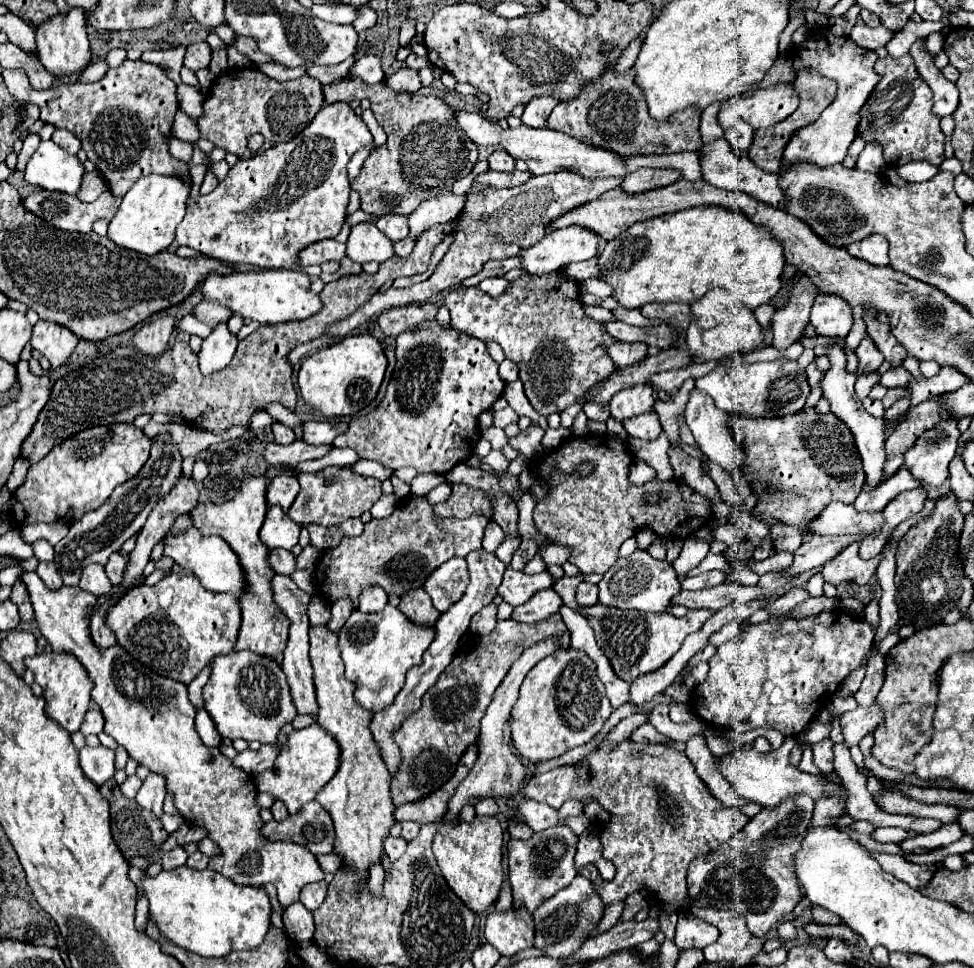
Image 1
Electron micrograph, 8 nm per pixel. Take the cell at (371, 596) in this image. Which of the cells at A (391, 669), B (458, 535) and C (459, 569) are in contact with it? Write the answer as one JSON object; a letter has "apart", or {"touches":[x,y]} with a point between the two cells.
{"A":{"touches":[372,612]},"B":{"touches":[370,586]},"C":"apart"}

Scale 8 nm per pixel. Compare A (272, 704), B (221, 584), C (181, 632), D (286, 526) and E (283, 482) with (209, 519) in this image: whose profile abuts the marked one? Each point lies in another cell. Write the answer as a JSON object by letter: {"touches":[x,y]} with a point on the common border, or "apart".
{"A":{"touches":[259,654]},"B":{"touches":[230,549]},"C":{"touches":[240,624]},"D":{"touches":[259,531]},"E":{"touches":[267,483]}}

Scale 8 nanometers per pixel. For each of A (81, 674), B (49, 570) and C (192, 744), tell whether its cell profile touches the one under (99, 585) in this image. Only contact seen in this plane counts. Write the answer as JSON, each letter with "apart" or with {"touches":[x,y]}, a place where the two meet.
{"A":"apart","B":"apart","C":{"touches":[88,591]}}

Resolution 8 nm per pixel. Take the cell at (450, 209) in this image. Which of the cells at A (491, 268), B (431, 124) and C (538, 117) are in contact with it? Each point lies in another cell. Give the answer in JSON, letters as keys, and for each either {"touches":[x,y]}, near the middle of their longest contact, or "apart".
{"A":"apart","B":{"touches":[429,198]},"C":"apart"}

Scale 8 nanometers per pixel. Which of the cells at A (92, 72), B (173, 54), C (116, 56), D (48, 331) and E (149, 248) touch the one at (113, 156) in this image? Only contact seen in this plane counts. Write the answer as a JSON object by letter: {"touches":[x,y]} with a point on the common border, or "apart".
{"A":{"touches":[94,81]},"B":{"touches":[162,67]},"C":{"touches":[119,65]},"D":"apart","E":{"touches":[157,174]}}

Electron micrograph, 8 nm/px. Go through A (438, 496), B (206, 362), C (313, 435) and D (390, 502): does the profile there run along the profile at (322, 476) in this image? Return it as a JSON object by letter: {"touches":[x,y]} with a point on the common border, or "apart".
{"A":"apart","B":"apart","C":"apart","D":{"touches":[375,502]}}

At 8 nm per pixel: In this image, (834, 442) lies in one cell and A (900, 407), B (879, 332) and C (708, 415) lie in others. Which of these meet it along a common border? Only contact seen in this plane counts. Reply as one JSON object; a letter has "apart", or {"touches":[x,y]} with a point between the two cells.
{"A":"apart","B":"apart","C":{"touches":[735,442]}}

